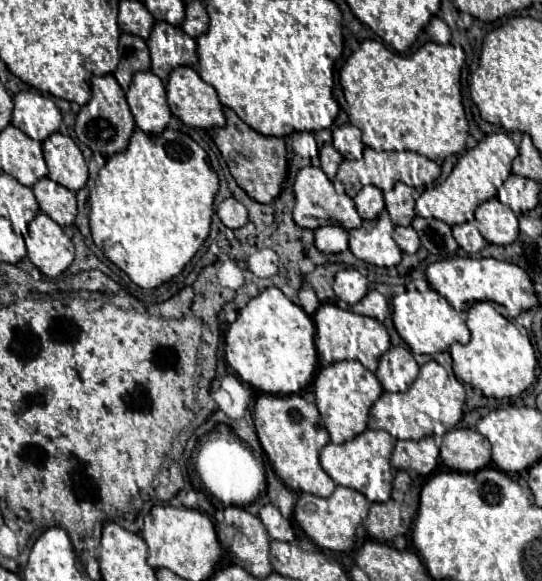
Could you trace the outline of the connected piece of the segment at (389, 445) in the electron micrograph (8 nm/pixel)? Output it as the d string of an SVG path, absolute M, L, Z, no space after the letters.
M364 430L354 440L346 444L328 444L320 452L320 464L326 470L326 474L334 480L338 486L346 486L352 490L362 492L370 502L388 502L392 492L392 466L390 466L390 454L394 448L394 440L388 432L382 430Z

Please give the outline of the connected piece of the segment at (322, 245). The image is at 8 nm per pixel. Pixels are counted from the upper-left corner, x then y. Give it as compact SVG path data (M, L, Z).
M320 226L314 230L314 246L322 254L340 254L348 250L348 232L338 226Z

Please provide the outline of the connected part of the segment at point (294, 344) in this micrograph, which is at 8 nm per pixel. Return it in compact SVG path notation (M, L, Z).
M276 286L266 288L240 310L226 331L226 362L248 386L264 394L298 394L316 374L318 354L314 346L312 318Z

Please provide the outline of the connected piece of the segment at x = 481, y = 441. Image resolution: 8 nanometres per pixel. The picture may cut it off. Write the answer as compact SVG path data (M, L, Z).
M454 428L442 438L440 458L456 472L478 472L492 460L490 442L474 430Z

